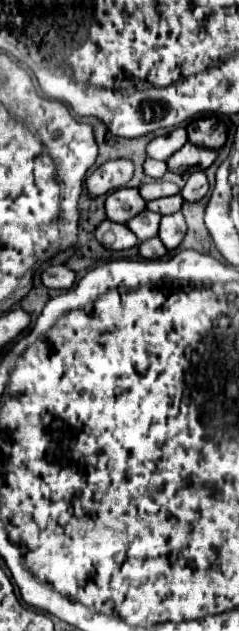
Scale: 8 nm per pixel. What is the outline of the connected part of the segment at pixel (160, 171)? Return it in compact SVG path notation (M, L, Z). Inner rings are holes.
M147 160L145 162L145 174L151 178L163 178L163 174L167 172L167 162L159 162L159 160Z

